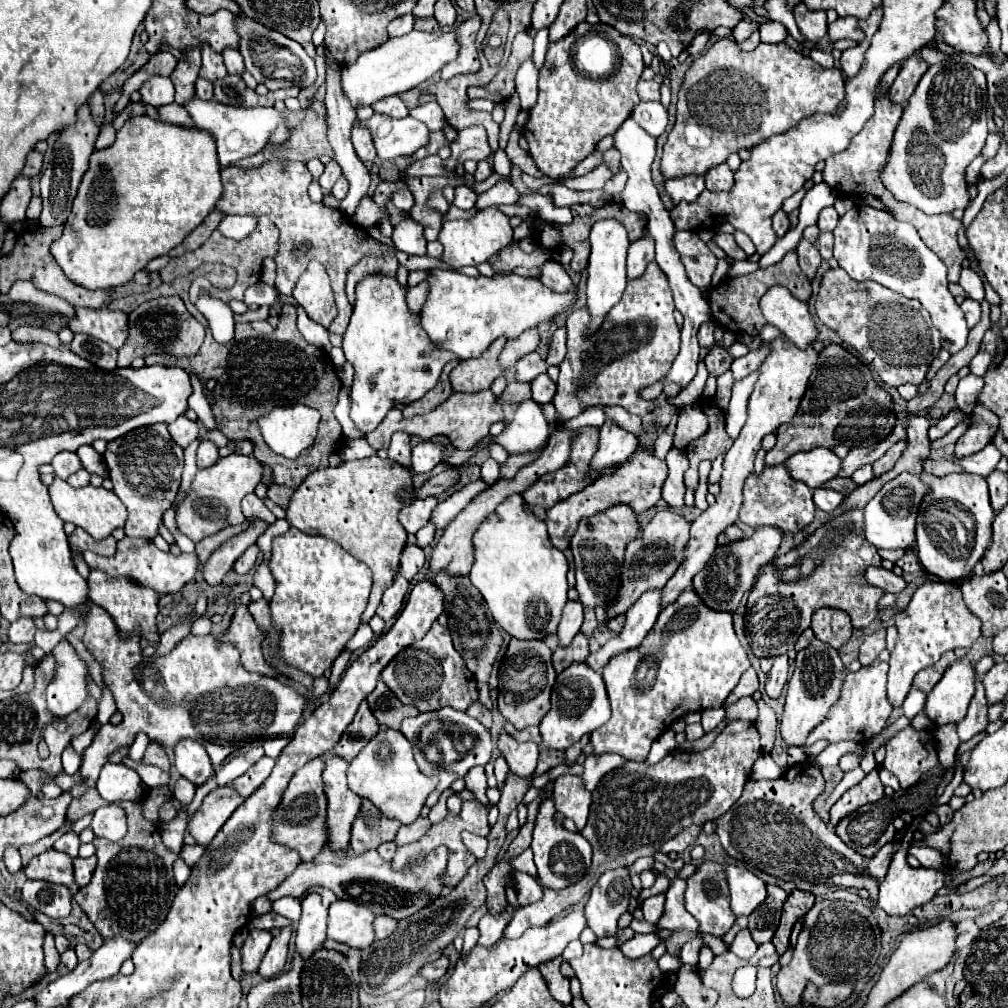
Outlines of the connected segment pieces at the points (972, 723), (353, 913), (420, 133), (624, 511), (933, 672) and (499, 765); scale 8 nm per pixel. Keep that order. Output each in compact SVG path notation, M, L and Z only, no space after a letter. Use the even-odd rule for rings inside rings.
M978 677L976 679L976 695L970 701L966 717L958 723L958 737L960 737L960 741L968 741L976 733L986 729L986 725L988 725L988 713L986 711L988 711L988 701L986 701L986 695L984 695L982 679Z
M338 899L330 905L328 939L352 949L366 949L374 941L372 919L374 915L366 907L358 907L348 899Z
M374 115L364 123L370 127L380 159L396 159L398 155L412 155L430 143L430 129L414 117L392 119Z
M612 505L606 511L600 511L592 517L580 521L570 549L574 555L574 571L576 571L576 591L580 595L580 603L588 609L604 607L608 609L620 591L620 575L624 567L624 553L626 545L640 537L640 523L638 515L630 505Z
M946 651L946 653L940 657L938 663L934 663L934 665L930 665L930 667L926 667L926 669L922 669L922 671L916 673L916 679L914 679L914 685L912 685L912 687L914 687L914 689L920 689L920 691L924 691L924 693L930 693L930 691L934 689L934 685L942 679L946 667L948 667L954 659L956 659L954 651Z
M500 756L494 761L494 775L498 781L498 788L502 787L510 769L504 757Z

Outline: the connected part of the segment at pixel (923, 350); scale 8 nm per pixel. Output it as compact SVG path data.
M834 267L828 269L822 275L820 291L816 297L816 315L820 323L824 323L828 329L836 331L838 337L846 343L852 345L860 357L864 357L876 371L876 375L886 383L888 387L898 387L904 383L914 383L920 385L926 377L926 371L930 363L936 359L940 351L940 333L932 325L932 319L928 311L916 301L916 299L906 299L900 293L894 293L874 281L852 281L844 269Z

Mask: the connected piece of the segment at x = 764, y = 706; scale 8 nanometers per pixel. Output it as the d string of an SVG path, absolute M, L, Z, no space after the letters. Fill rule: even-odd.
M758 699L756 729L758 729L760 737L762 737L764 751L770 751L774 747L774 739L776 739L776 733L778 733L778 721L776 721L774 709L764 699Z

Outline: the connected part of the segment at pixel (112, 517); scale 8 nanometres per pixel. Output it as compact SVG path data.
M54 477L52 485L48 487L50 491L50 499L54 505L54 511L58 513L58 517L62 521L70 521L76 527L82 527L84 531L88 531L94 539L104 539L108 537L116 527L124 527L126 521L126 507L120 503L120 499L112 493L106 491L104 487L94 487L94 485L86 485L86 487L72 487L68 485L64 479Z

